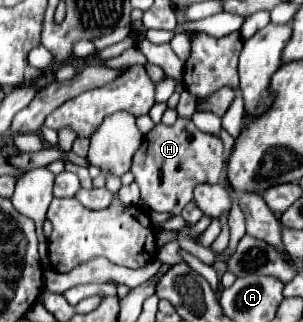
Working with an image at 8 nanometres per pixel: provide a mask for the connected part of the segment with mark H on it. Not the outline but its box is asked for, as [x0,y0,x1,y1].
[131,119,223,215]

